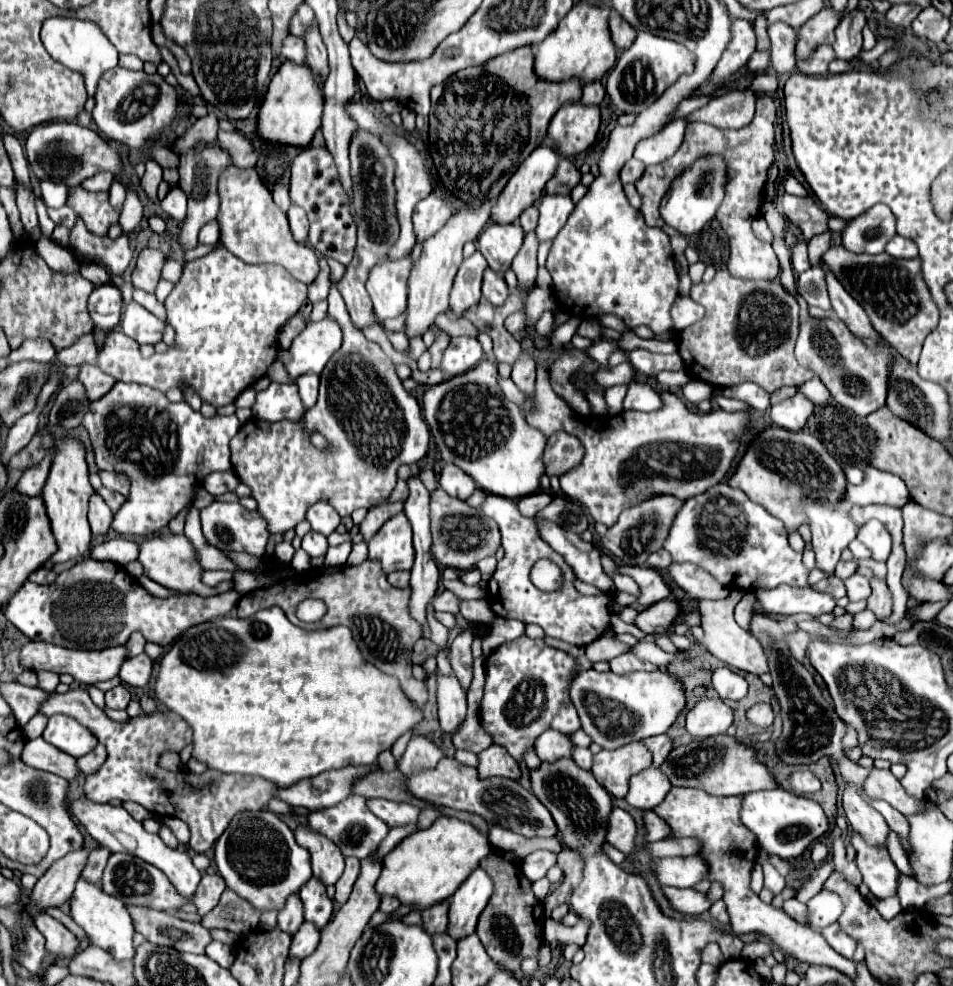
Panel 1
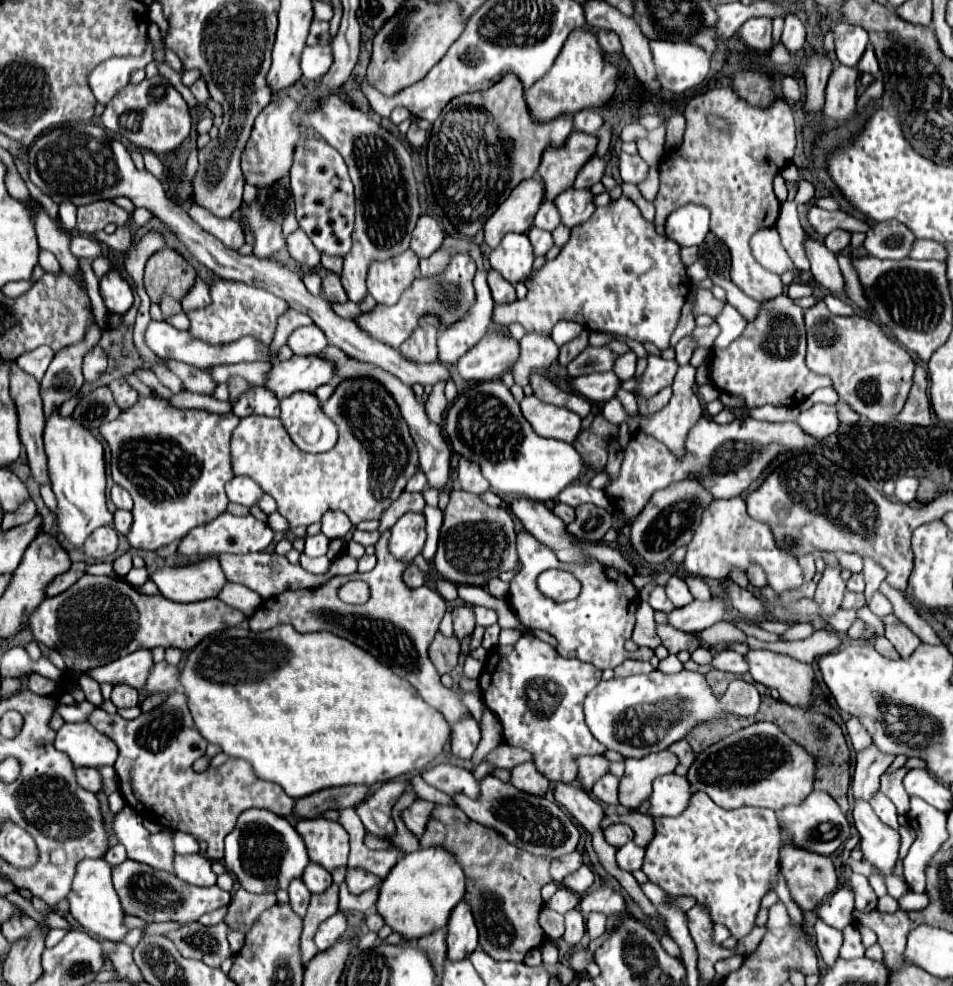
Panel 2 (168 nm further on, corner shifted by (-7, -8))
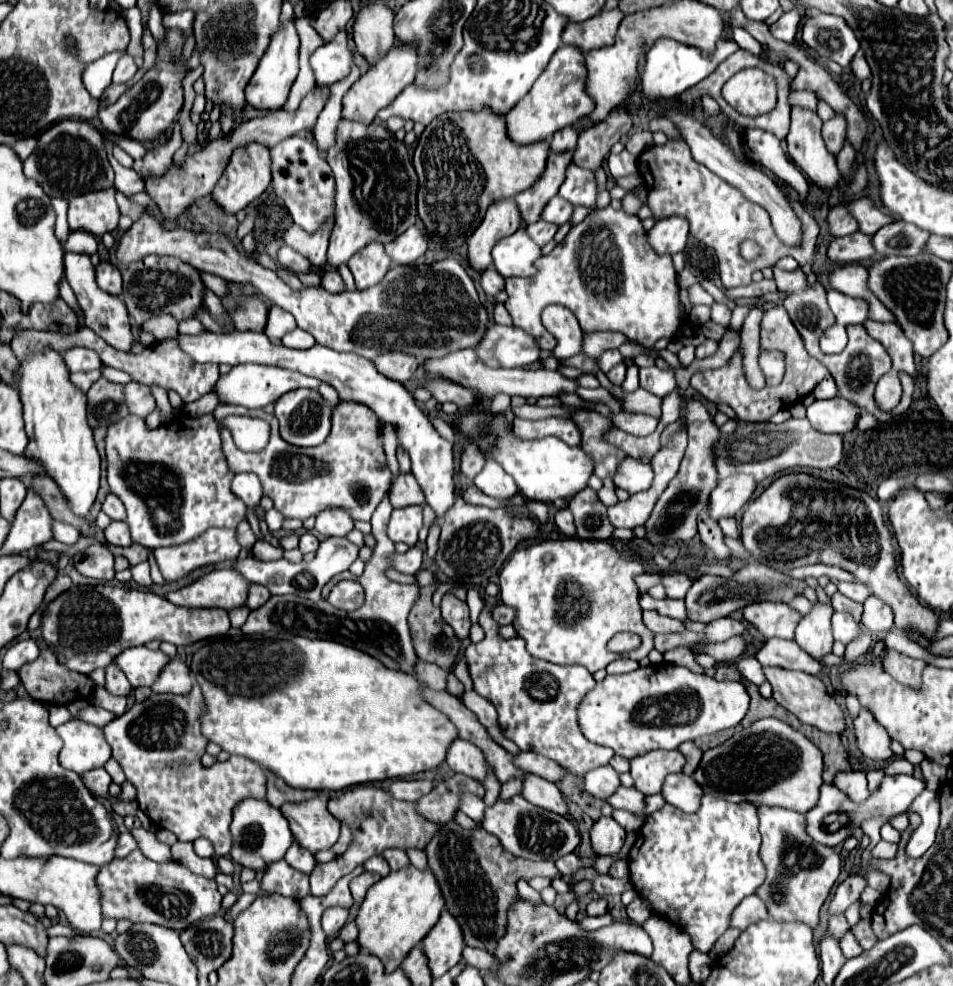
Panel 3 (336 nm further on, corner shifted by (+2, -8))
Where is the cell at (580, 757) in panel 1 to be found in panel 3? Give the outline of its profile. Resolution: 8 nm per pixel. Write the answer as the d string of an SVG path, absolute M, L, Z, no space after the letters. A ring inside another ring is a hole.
M621 786L621 788L613 794L613 798L609 796L605 802L611 804L613 808L627 810L627 812L631 812L631 814L635 814L635 816L643 816L643 812L645 812L645 794L637 792L635 788L625 788L625 786Z

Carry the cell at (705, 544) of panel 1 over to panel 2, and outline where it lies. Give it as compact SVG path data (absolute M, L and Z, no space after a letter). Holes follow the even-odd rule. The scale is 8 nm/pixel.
M736 496L728 500L714 500L708 510L704 510L702 522L696 528L692 542L686 546L686 572L698 578L726 580L734 568L746 572L752 564L762 566L762 570L766 572L768 586L776 592L796 590L804 584L804 570L800 568L796 556L788 554L776 544L776 538L768 530L768 524L748 516L744 498Z

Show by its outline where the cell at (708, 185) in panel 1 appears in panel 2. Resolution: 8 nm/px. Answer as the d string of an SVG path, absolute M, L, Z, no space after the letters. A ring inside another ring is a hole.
M688 202L674 210L666 220L666 236L680 246L702 244L710 232L710 210Z

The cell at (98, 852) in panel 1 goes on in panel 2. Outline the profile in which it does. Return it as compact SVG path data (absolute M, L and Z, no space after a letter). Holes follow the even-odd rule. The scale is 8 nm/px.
M122 844L112 846L112 848L106 852L104 860L106 860L110 866L118 866L120 862L124 862L124 860L126 860L126 850L124 850L124 846L122 846Z

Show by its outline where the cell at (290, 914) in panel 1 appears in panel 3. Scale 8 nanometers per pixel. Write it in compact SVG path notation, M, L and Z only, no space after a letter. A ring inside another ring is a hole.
M285 860L271 862L267 866L265 876L261 884L267 884L267 892L275 892L281 896L293 896L293 898L305 898L309 896L309 876L299 874L299 870L287 866Z

